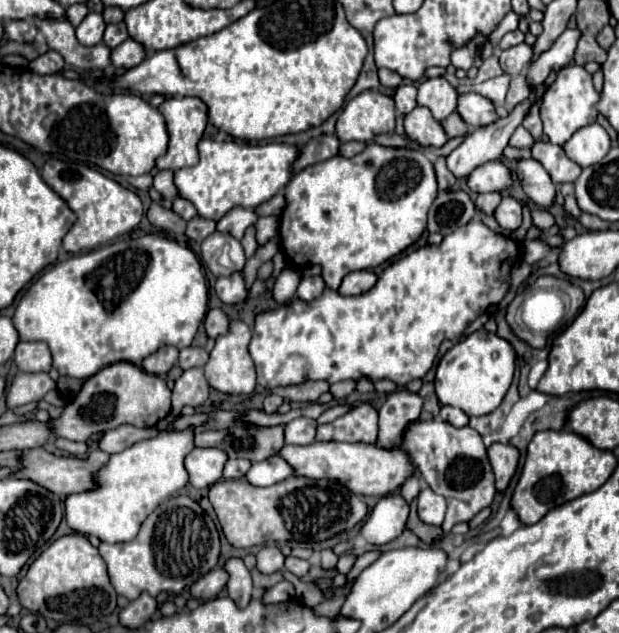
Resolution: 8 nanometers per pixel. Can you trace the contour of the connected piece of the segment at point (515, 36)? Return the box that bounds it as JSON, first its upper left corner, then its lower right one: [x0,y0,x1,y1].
[499,29,525,49]

